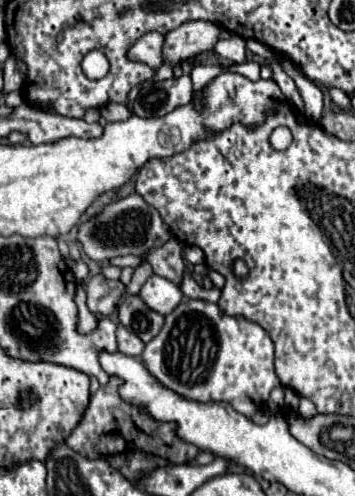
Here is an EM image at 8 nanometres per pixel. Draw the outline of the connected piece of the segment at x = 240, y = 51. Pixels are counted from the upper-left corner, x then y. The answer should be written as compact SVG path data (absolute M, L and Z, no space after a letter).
M232 35L225 40L219 40L214 47L214 51L223 58L234 63L246 62L246 40L238 35Z

